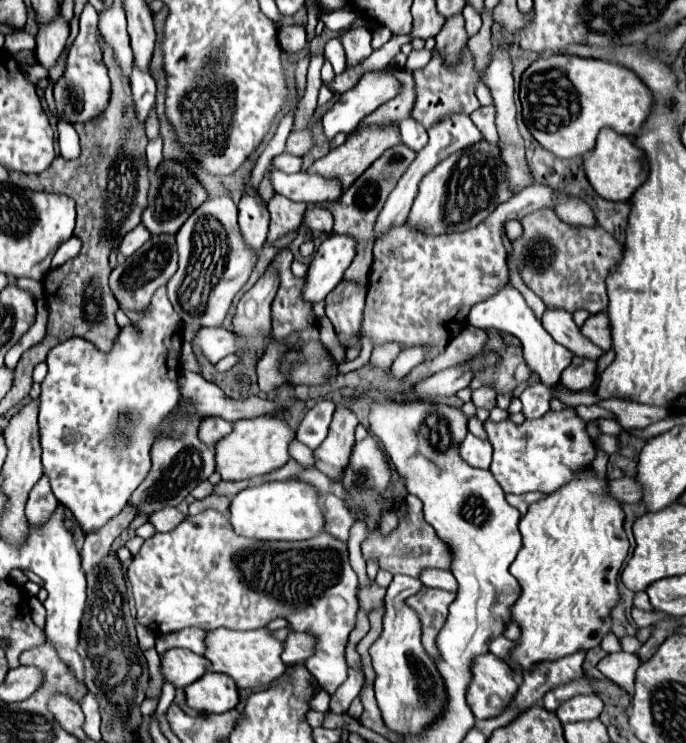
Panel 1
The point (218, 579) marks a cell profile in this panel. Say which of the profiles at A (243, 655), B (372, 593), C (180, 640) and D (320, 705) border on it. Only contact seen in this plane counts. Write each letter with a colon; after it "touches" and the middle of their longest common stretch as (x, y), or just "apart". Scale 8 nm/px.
A: touches (237, 629)
B: touches (356, 596)
C: touches (184, 629)
D: touches (326, 691)

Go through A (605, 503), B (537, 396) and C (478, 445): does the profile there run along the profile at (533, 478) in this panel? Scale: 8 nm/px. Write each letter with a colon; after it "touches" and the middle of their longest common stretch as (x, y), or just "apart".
A: touches (571, 480)
B: touches (538, 417)
C: touches (492, 453)

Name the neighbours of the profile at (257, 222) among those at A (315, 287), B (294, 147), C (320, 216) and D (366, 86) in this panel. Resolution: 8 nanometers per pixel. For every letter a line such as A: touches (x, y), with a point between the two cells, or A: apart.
A: apart
B: apart
C: apart
D: apart

